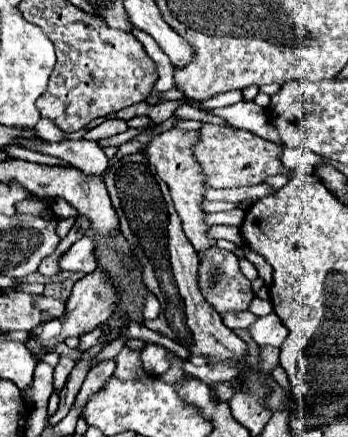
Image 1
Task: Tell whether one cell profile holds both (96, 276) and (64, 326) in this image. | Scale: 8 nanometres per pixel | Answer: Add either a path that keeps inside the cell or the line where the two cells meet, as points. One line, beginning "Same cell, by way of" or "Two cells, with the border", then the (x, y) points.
Same cell, by way of (77, 312)

